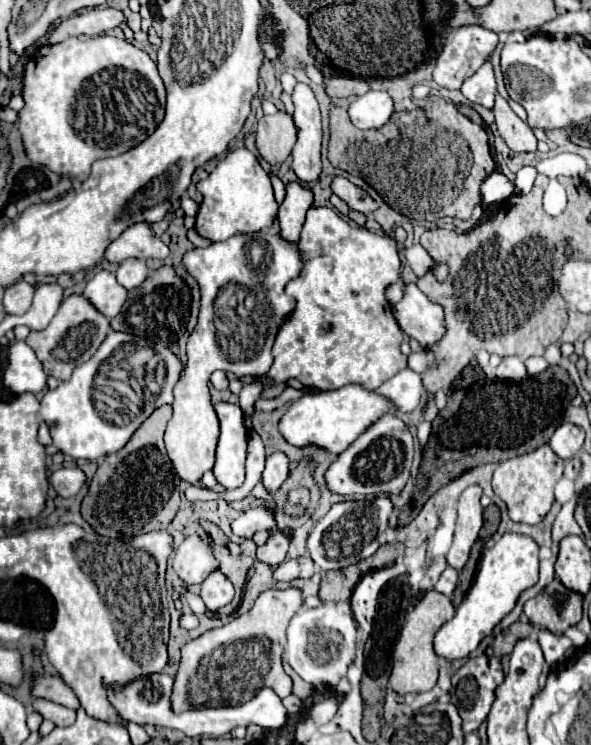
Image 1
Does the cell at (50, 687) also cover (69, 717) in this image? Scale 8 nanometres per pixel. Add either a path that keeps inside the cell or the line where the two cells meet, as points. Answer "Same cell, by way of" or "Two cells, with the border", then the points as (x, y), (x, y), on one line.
Two cells, with the border (32, 698), (47, 699), (48, 701), (58, 703), (58, 705), (63, 705), (64, 707), (69, 707), (70, 709), (77, 710)

